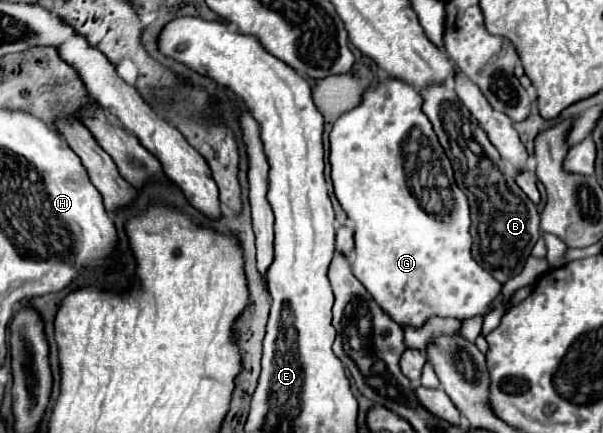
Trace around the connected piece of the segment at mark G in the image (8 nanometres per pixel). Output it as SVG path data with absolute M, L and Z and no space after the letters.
M388 77L380 83L372 83L368 85L368 89L362 95L362 101L358 107L342 113L342 117L338 117L338 121L334 123L332 131L330 131L330 165L332 165L332 183L334 183L334 195L340 201L344 213L348 215L348 219L354 223L354 261L352 261L352 273L364 283L364 287L374 293L374 299L378 301L378 305L382 305L382 309L386 309L386 313L390 313L390 317L398 323L398 325L422 325L426 321L426 317L430 315L442 315L442 317L456 317L456 319L468 319L480 313L488 313L488 303L500 293L502 285L490 277L490 273L486 273L470 255L470 247L472 247L472 237L470 237L470 209L468 209L468 201L464 197L464 193L458 189L458 185L454 183L454 175L452 175L452 165L442 149L442 145L438 143L438 137L432 129L432 123L428 121L428 117L422 111L422 95L418 89L414 89L412 85L398 81L394 77Z

